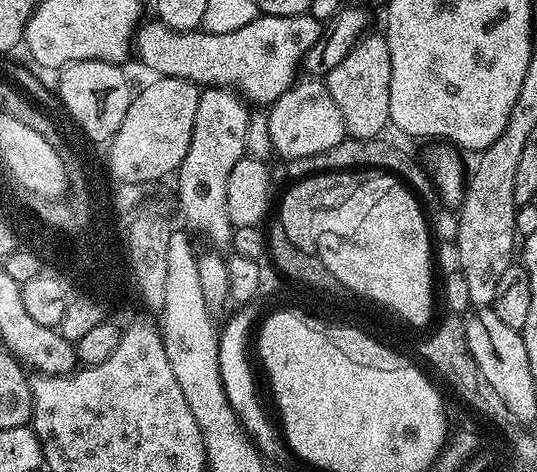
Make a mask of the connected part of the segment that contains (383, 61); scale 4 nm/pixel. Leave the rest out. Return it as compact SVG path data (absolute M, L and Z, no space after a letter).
M367 32L362 39L328 72L325 84L344 116L344 128L351 138L376 138L383 133L382 129L390 126L388 96L392 84L392 60L388 52L388 40L385 33Z

